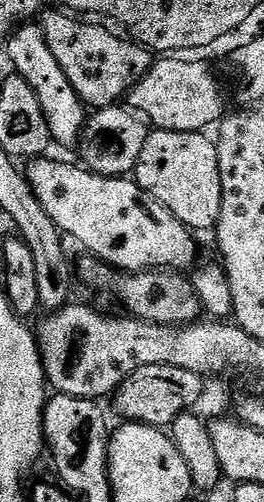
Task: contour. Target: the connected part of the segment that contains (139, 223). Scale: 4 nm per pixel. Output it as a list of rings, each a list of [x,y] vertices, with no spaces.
[[[50,157],[34,158],[31,165],[33,168],[27,171],[27,178],[32,187],[34,195],[37,196],[38,201],[42,203],[42,209],[46,211],[48,217],[51,217],[62,236],[74,239],[77,243],[82,243],[83,246],[89,250],[88,254],[92,258],[100,259],[101,262],[109,264],[110,267],[116,269],[121,273],[136,273],[138,271],[160,271],[168,269],[174,273],[181,273],[187,269],[192,268],[198,262],[197,259],[197,243],[195,240],[194,232],[190,231],[188,227],[183,226],[177,218],[169,212],[159,201],[155,201],[155,197],[148,195],[140,185],[137,184],[132,178],[122,177],[119,175],[97,175],[95,172],[86,169],[84,166],[73,163],[56,163],[55,160],[49,159]]]

